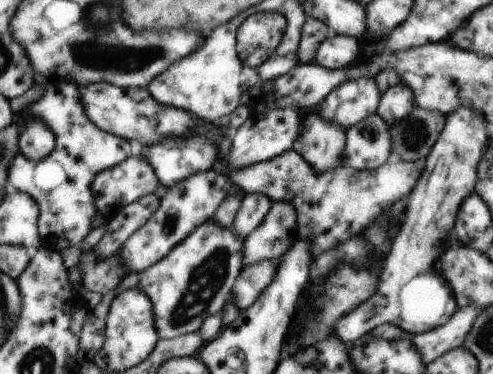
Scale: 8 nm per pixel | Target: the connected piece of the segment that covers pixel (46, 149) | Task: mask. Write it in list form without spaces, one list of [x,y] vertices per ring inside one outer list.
[[[32,117],[29,121],[30,125],[20,131],[20,153],[37,162],[56,149],[56,133],[39,118]]]

